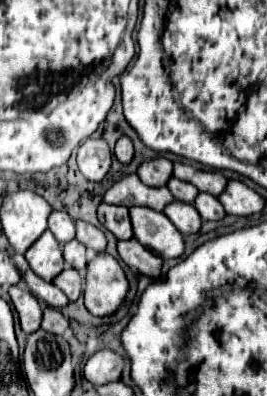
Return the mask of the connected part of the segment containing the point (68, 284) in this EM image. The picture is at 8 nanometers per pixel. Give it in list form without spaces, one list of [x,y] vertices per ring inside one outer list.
[[[71,267],[63,269],[63,271],[53,279],[53,283],[67,295],[69,301],[77,301],[77,297],[81,295],[83,279],[81,279],[79,271],[75,271],[75,269],[71,269]]]

